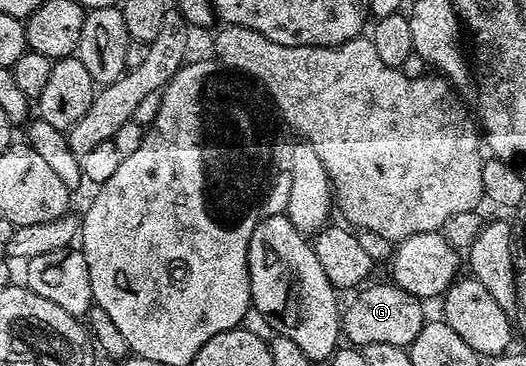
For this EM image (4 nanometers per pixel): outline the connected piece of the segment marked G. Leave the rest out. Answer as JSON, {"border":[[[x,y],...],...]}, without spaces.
{"border":[[[393,283],[386,284],[368,284],[354,294],[356,297],[348,305],[346,302],[341,313],[341,333],[346,340],[347,337],[351,340],[348,342],[352,346],[366,347],[384,341],[390,345],[410,347],[413,339],[417,339],[417,335],[425,323],[424,302],[420,298],[414,297],[412,293],[398,289]]]}

